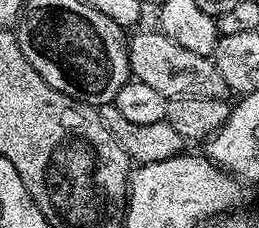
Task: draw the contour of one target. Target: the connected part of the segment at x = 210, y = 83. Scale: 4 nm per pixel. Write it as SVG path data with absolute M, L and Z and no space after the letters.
M156 29L129 38L128 63L129 72L135 80L149 84L154 91L169 99L188 97L225 100L230 93L212 58L197 55L179 46Z

